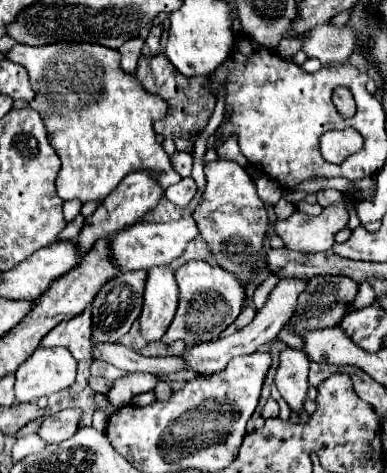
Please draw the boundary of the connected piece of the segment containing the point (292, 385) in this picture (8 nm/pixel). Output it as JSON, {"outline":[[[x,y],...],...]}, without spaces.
{"outline":[[[287,348],[281,352],[279,358],[279,370],[275,376],[275,386],[281,394],[281,398],[289,404],[291,412],[299,414],[303,412],[303,404],[307,400],[307,390],[309,390],[309,360],[303,352]]]}

